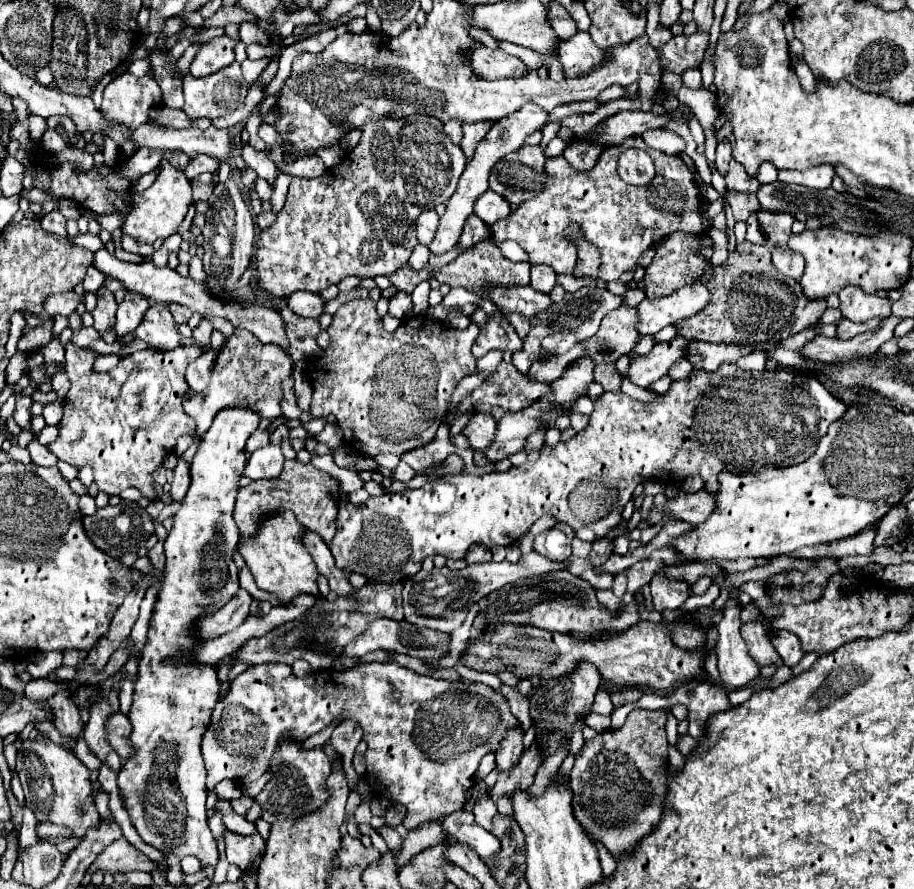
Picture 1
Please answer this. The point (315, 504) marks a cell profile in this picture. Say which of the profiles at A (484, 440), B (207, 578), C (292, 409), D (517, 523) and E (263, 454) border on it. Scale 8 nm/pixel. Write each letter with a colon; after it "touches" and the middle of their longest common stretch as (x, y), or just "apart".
A: apart
B: touches (233, 514)
C: apart
D: touches (336, 525)
E: touches (273, 477)

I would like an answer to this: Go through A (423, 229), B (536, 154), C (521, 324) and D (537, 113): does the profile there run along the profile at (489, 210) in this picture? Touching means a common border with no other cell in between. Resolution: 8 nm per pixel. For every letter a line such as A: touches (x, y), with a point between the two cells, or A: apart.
A: apart
B: touches (500, 194)
C: apart
D: touches (477, 199)

